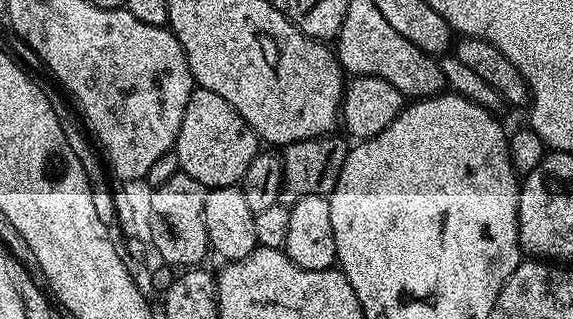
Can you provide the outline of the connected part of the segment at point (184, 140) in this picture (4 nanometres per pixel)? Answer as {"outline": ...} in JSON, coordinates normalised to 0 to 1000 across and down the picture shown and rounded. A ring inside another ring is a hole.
{"outline":[[[344,273],[333,292],[326,317],[326,342],[319,354],[319,392],[312,392],[309,445],[305,451],[305,483],[309,520],[318,536],[325,536],[340,567],[347,567],[361,592],[373,586],[410,586],[421,574],[426,545],[440,511],[440,498],[452,483],[452,426],[417,367],[417,354],[382,292],[368,292],[368,279]]]}

